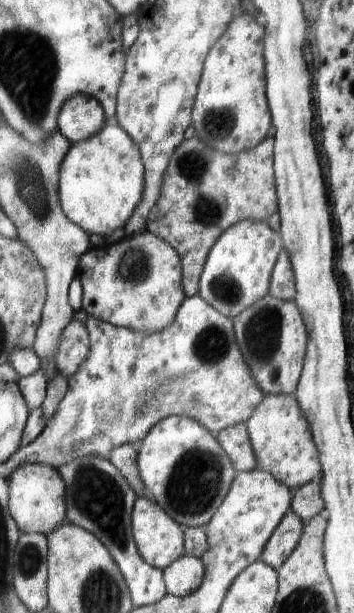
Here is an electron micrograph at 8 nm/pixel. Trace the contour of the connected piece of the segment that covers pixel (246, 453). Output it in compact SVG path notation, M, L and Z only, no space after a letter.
M245 423L221 430L216 434L216 438L230 457L236 473L257 468L256 455Z

